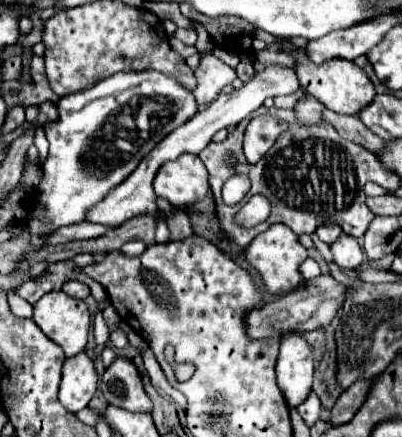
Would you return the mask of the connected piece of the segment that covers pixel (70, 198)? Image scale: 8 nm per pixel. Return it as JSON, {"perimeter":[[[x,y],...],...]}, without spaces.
{"perimeter":[[[158,71],[116,73],[108,79],[102,79],[90,89],[62,97],[56,107],[58,119],[42,125],[50,143],[50,151],[48,159],[42,165],[44,175],[38,185],[38,201],[28,217],[34,247],[42,247],[42,235],[62,225],[84,221],[86,213],[94,205],[98,205],[114,187],[118,187],[138,167],[140,159],[144,159],[144,155],[148,155],[148,151],[152,151],[152,147],[156,147],[156,143],[164,139],[164,135],[174,131],[198,111],[194,95],[180,83],[176,83],[176,79],[168,79]]]}

